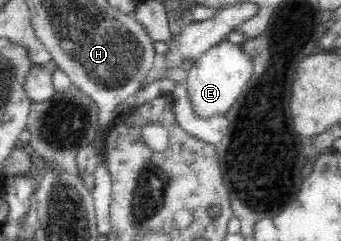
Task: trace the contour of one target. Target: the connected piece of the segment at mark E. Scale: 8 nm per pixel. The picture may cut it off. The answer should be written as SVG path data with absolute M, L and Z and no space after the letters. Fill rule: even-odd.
M226 40L212 45L187 70L184 86L188 93L188 103L194 111L194 115L202 119L209 119L212 115L226 116L250 81L251 72L252 63L240 45L232 44Z

